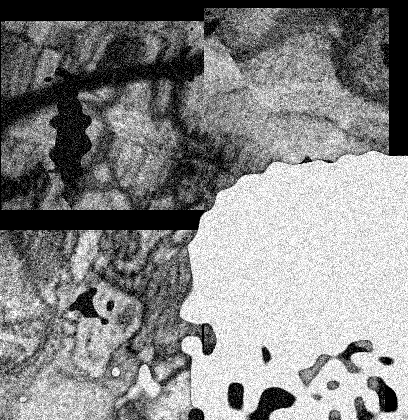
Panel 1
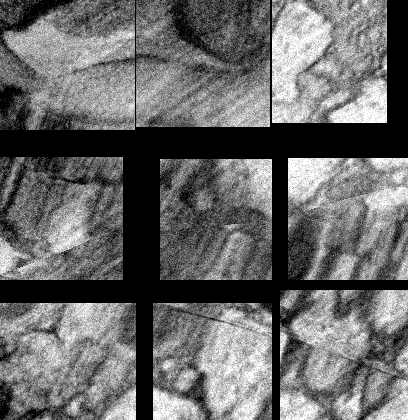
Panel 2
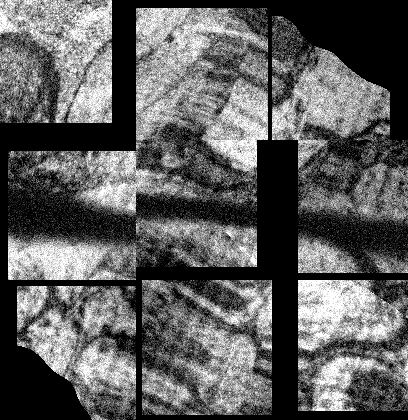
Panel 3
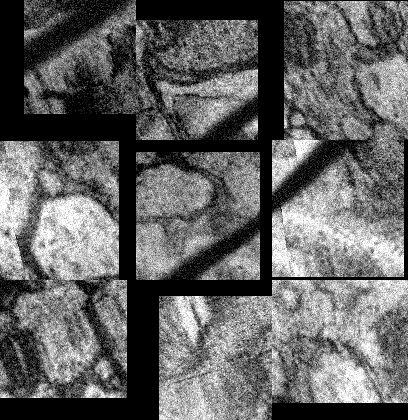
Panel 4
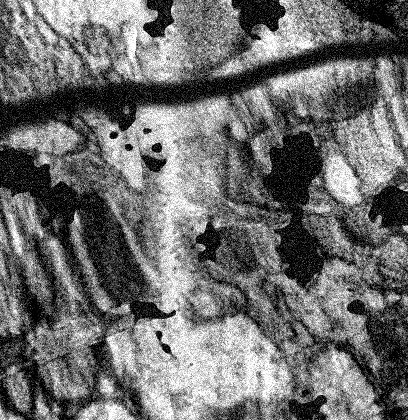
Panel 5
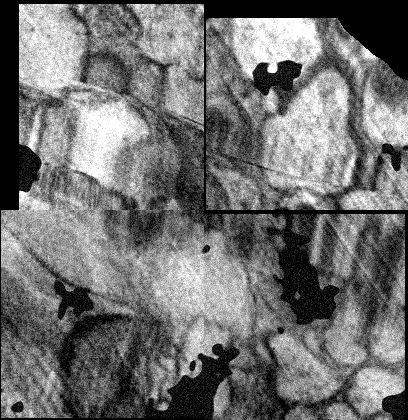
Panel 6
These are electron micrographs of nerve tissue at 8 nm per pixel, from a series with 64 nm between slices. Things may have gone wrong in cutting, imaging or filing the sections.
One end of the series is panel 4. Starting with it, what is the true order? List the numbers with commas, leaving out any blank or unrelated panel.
4, 1, 5, 2, 6, 3

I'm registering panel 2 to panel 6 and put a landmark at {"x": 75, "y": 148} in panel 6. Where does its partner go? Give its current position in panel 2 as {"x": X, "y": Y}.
{"x": 51, "y": 199}

